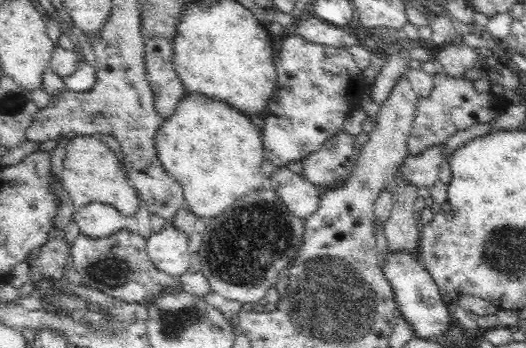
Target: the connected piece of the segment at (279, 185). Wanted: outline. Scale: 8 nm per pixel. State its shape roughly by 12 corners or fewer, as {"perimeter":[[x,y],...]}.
{"perimeter":[[288,167],[267,185],[299,218],[319,204],[321,188]]}

